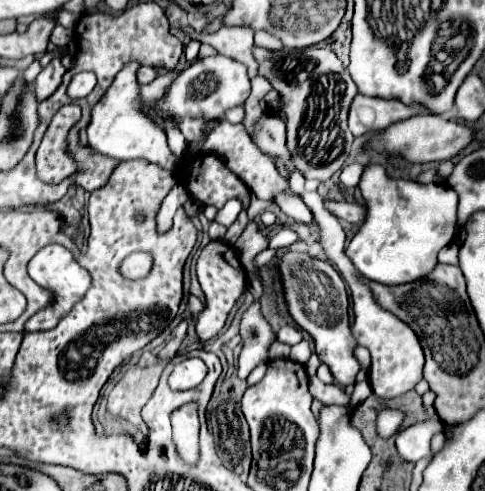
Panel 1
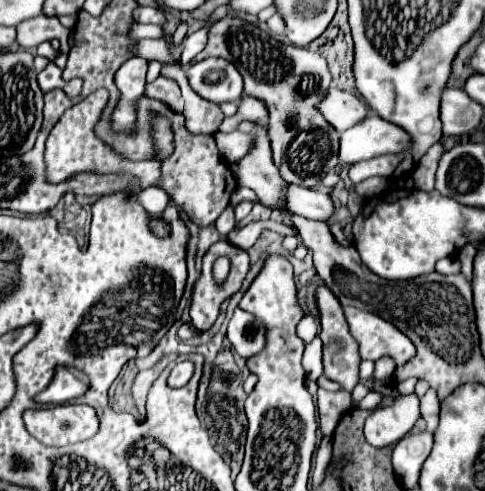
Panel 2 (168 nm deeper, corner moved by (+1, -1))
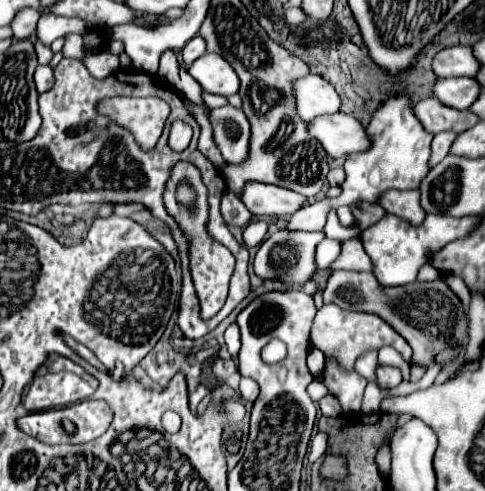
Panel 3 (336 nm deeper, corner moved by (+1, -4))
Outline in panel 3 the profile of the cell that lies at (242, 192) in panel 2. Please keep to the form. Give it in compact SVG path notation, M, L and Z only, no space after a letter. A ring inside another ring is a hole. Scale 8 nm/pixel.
M248 181L244 185L240 199L254 215L270 215L270 217L294 213L306 201L306 197L298 193L290 193L290 189L254 181Z

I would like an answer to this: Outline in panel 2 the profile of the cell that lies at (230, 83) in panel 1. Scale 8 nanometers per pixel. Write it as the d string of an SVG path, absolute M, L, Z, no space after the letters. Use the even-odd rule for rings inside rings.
M206 58L188 66L186 70L192 90L214 104L238 102L244 92L242 76L232 62L224 58Z

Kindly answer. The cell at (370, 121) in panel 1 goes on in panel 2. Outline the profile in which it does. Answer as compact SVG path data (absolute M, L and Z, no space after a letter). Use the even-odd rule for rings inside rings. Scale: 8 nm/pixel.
M338 88L328 90L328 96L318 106L318 110L338 132L348 130L348 126L354 126L354 122L362 122L362 118L370 116L370 108L366 102Z

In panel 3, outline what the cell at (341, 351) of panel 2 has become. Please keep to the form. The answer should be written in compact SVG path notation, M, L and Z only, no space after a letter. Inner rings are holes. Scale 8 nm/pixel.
M330 367L322 381L328 387L330 395L334 395L338 399L344 413L360 411L364 387L368 385L368 381L362 375L358 375L356 371L342 373L342 369L338 369L338 367Z

